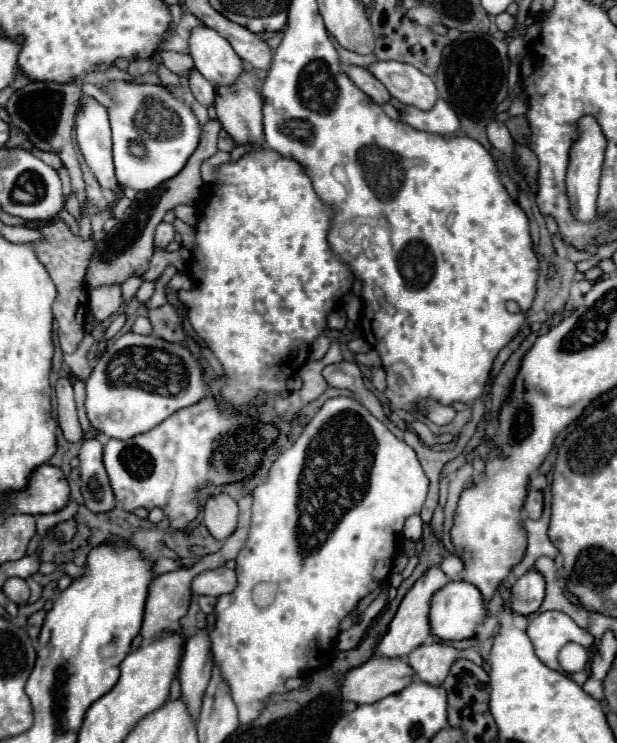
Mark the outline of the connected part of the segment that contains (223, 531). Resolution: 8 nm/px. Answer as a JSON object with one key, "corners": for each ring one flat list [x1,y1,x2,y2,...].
{"corners":[[227,494,207,498,203,514,207,530,217,540,229,538,237,528,237,502]]}

